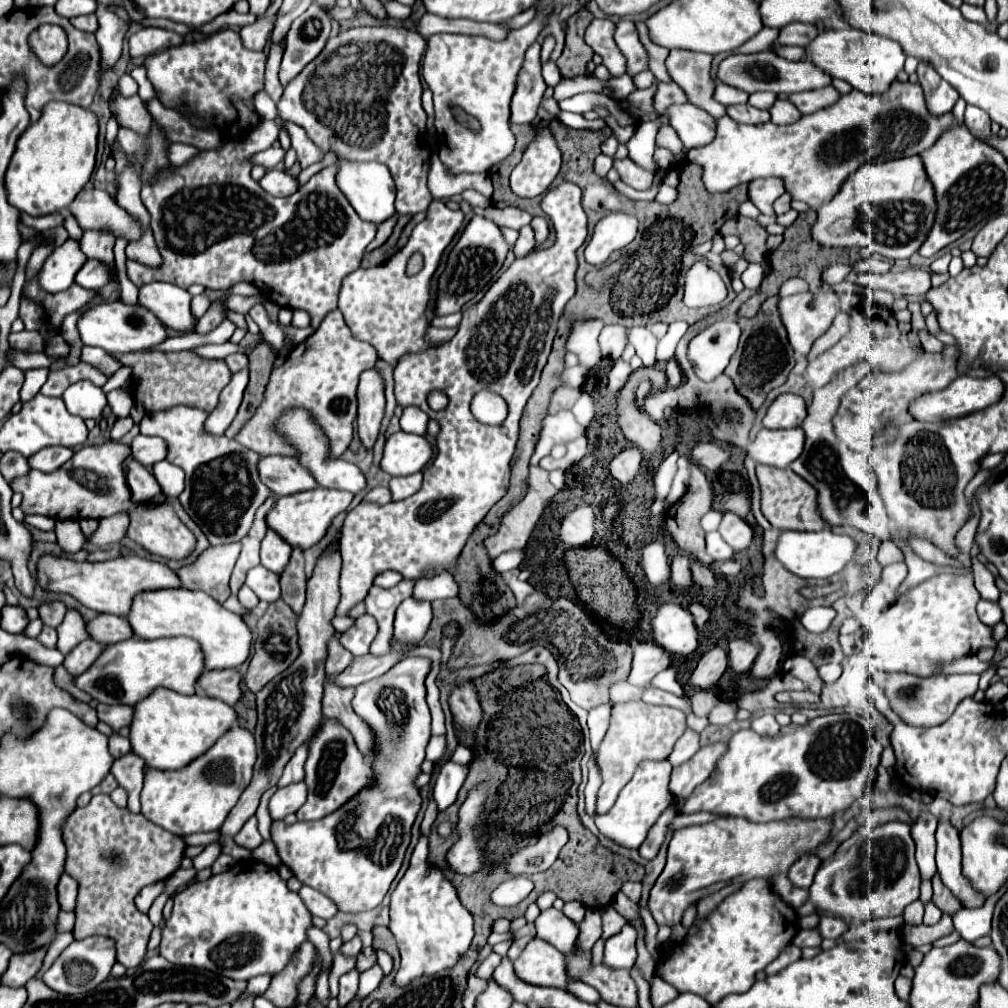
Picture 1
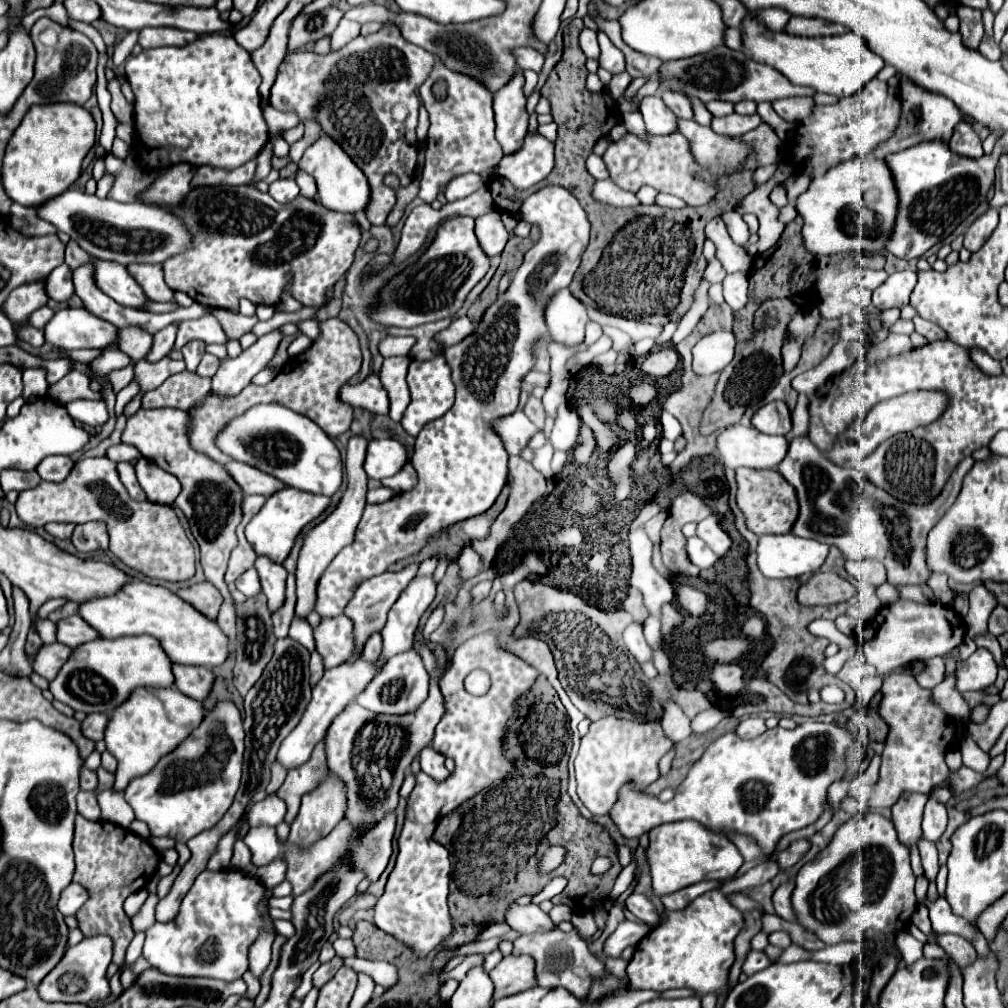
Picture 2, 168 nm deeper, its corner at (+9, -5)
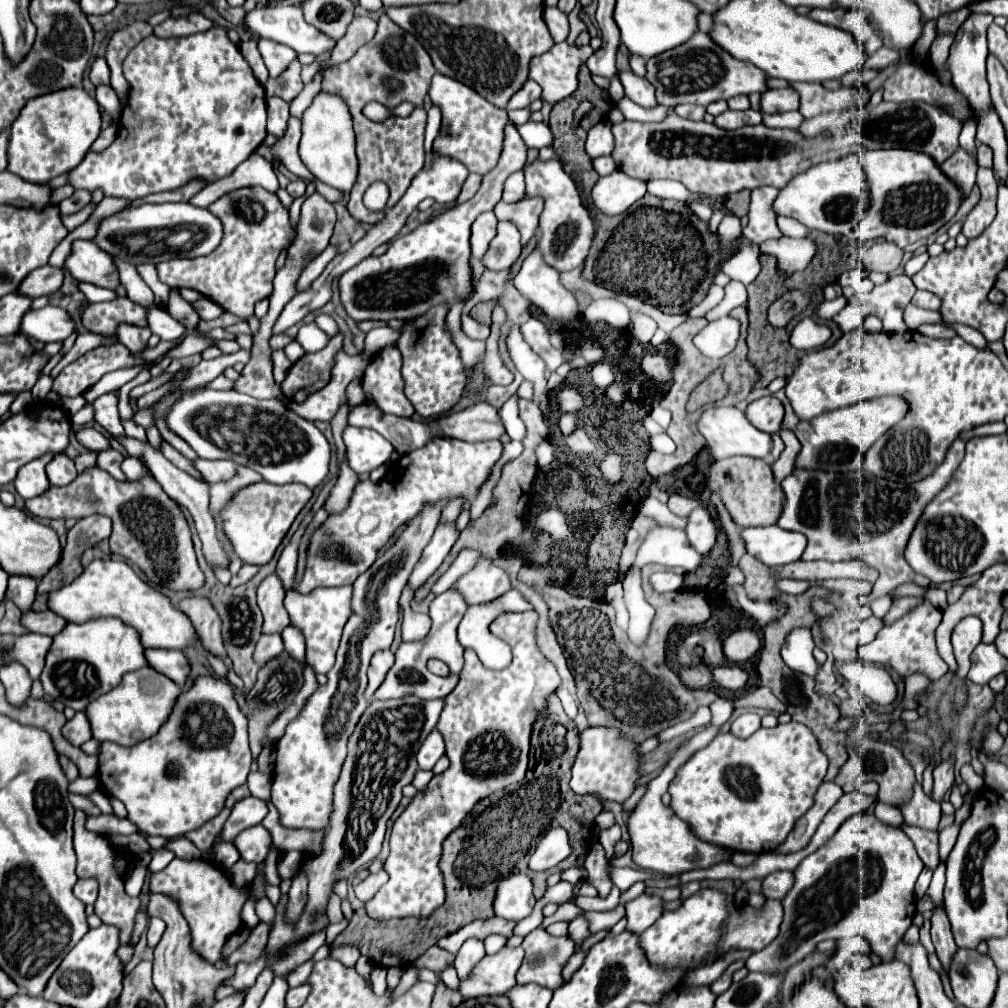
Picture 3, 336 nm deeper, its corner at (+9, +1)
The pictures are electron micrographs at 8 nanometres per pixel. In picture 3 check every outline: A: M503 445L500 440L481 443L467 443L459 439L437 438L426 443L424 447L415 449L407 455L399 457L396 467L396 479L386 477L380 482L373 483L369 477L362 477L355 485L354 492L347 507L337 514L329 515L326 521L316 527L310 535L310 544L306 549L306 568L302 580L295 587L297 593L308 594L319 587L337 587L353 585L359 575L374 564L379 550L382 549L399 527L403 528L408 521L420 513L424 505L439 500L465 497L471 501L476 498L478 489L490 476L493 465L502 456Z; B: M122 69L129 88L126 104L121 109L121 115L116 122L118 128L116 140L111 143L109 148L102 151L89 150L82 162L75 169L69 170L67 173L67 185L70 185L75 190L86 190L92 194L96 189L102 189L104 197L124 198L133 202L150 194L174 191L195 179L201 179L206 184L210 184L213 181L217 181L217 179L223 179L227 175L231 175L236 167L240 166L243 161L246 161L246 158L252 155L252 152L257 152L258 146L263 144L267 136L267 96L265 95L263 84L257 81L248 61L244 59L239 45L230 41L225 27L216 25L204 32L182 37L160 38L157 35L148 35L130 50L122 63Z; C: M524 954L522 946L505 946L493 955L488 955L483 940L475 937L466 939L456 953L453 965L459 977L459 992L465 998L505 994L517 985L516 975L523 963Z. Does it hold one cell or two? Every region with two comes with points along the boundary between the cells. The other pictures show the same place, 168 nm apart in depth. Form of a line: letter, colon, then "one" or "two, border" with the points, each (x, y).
A: one
B: one
C: two, border (486, 953), (465, 976), (459, 978)

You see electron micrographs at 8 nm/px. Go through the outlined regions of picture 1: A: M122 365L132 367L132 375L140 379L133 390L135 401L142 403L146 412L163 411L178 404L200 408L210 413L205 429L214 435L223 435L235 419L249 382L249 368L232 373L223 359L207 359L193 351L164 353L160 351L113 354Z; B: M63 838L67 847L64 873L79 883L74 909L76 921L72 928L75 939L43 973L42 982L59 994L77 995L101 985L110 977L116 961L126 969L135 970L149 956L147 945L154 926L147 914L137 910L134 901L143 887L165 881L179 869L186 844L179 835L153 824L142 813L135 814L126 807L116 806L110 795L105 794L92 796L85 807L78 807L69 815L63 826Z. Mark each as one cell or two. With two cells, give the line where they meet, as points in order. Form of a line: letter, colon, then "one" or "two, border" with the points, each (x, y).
A: two, border (232, 373), (228, 382), (220, 390), (218, 402), (210, 413)
B: two, border (74, 940), (95, 934), (106, 935), (115, 943), (115, 957), (117, 960)

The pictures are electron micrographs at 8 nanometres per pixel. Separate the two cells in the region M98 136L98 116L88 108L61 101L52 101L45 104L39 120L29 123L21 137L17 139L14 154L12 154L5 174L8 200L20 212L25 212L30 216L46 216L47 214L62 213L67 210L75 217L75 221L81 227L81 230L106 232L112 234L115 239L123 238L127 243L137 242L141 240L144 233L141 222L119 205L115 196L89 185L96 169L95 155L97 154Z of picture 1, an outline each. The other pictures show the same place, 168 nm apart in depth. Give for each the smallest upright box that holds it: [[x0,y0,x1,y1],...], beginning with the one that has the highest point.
[[5,101,98,217],[67,185,144,243]]

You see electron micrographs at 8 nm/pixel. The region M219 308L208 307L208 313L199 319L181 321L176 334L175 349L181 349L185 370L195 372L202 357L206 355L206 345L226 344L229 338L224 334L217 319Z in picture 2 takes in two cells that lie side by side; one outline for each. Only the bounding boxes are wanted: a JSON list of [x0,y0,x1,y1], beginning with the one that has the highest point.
[[175,307,229,349],[181,340,206,372]]

